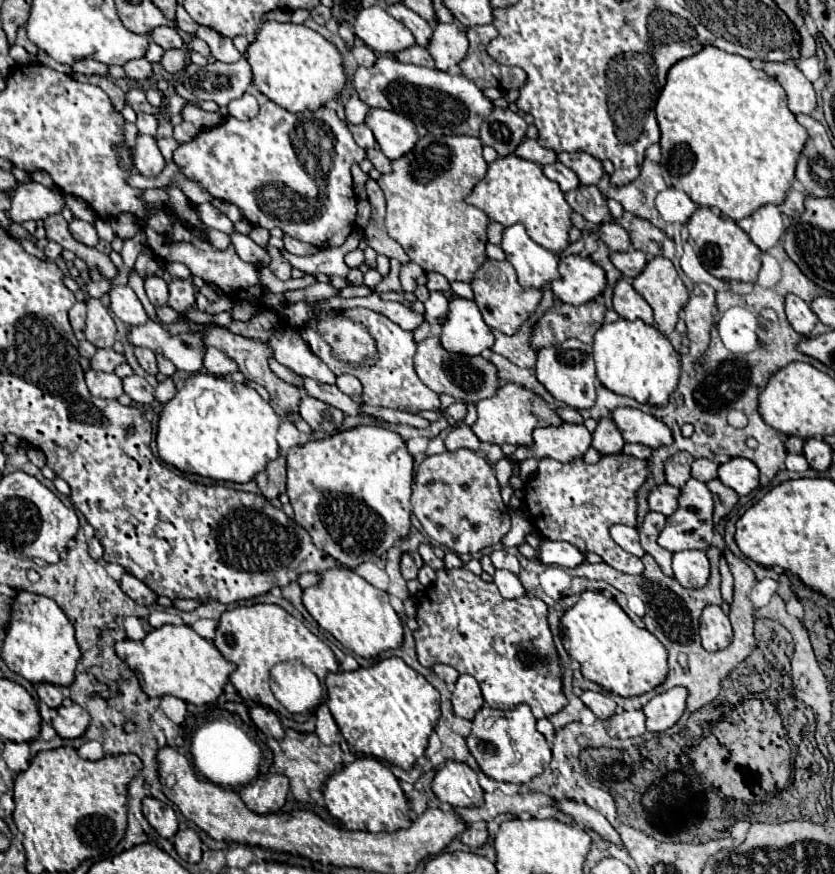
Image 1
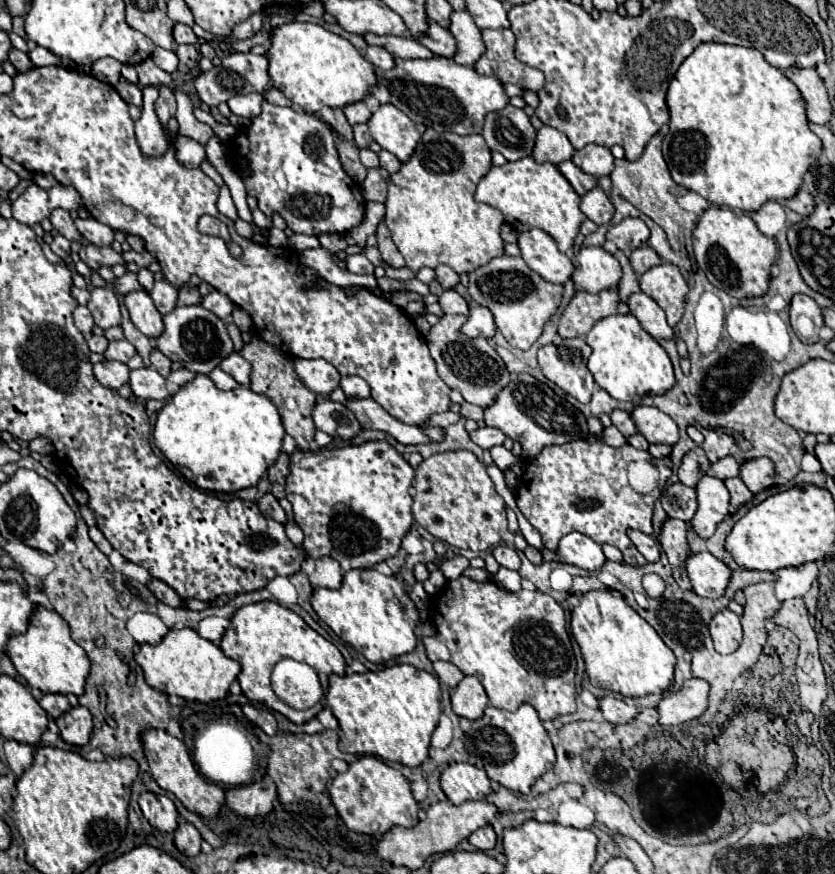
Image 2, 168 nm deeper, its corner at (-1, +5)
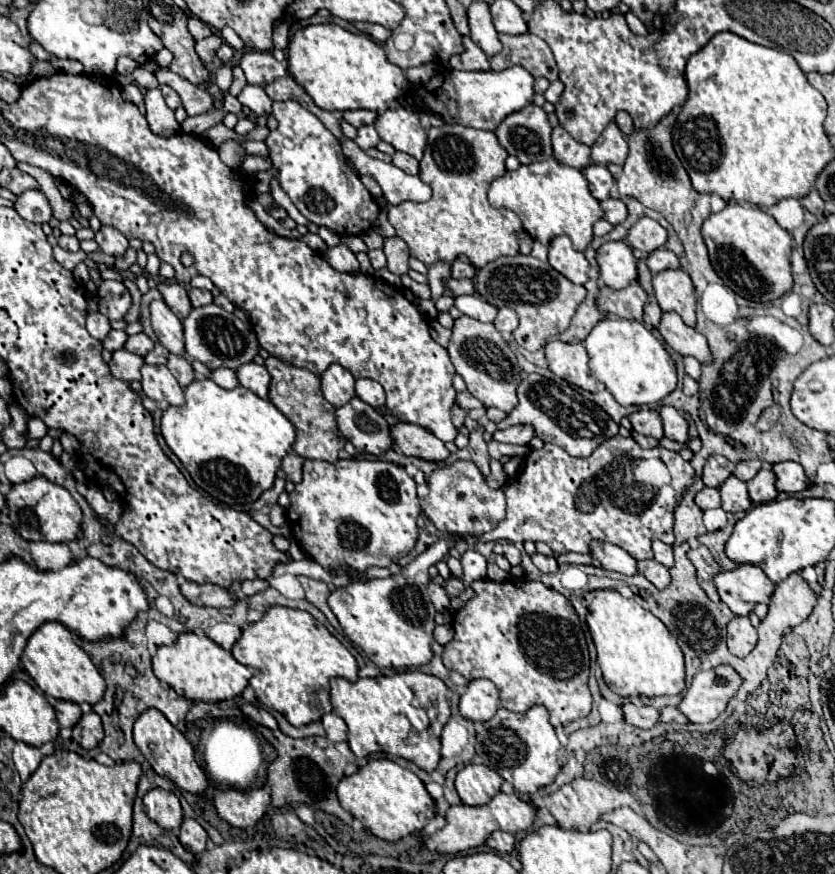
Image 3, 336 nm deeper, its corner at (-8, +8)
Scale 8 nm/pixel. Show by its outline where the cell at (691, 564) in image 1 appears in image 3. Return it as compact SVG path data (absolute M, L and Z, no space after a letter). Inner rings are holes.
M741 564L735 570L719 570L713 576L719 598L733 614L747 616L757 602L767 604L775 584L757 568Z

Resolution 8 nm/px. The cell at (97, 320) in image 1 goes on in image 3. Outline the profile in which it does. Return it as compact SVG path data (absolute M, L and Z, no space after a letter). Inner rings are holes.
M105 280L99 286L99 312L111 322L125 320L131 308L131 294L119 280Z

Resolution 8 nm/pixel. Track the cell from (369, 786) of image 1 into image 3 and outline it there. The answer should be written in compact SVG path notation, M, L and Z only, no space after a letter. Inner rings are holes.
M387 758L369 760L355 774L345 776L337 784L337 798L345 810L361 820L367 832L383 840L399 840L419 832L435 816L435 802L427 794L425 784L411 770Z

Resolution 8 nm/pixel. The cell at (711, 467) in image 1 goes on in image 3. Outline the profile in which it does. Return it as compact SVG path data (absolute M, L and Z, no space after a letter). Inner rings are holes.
M741 460L741 462L735 464L733 476L739 478L739 480L751 480L757 474L759 468L761 468L759 460Z

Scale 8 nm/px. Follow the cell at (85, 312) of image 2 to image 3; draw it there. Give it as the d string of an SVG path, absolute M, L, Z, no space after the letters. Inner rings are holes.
M89 312L87 314L87 330L93 338L103 340L109 334L111 326L109 326L109 320L101 312Z

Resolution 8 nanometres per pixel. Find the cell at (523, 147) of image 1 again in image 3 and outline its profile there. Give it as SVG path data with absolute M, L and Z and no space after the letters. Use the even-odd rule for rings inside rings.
M561 126L553 128L551 142L553 142L553 158L559 164L567 164L567 166L573 166L577 170L581 170L581 168L591 164L589 146L575 142Z

